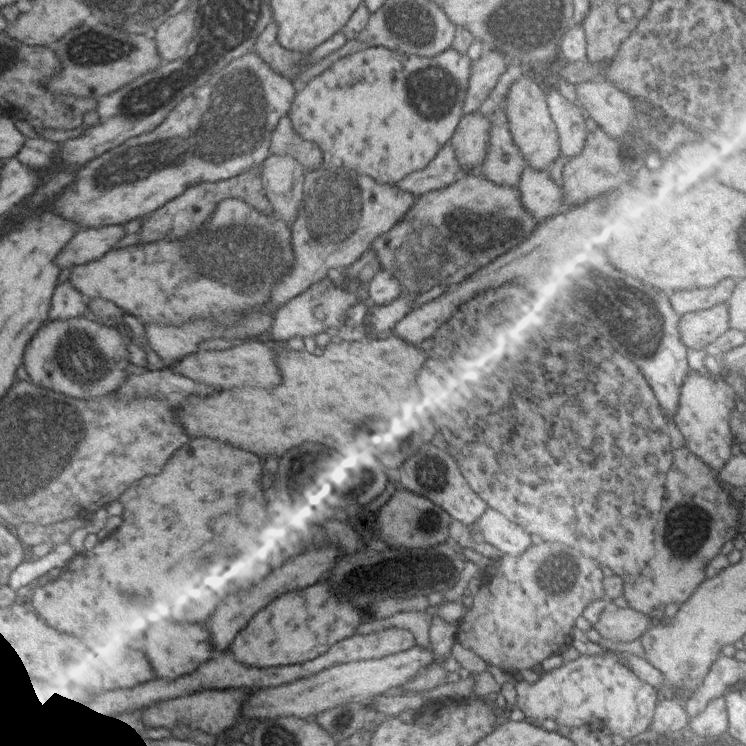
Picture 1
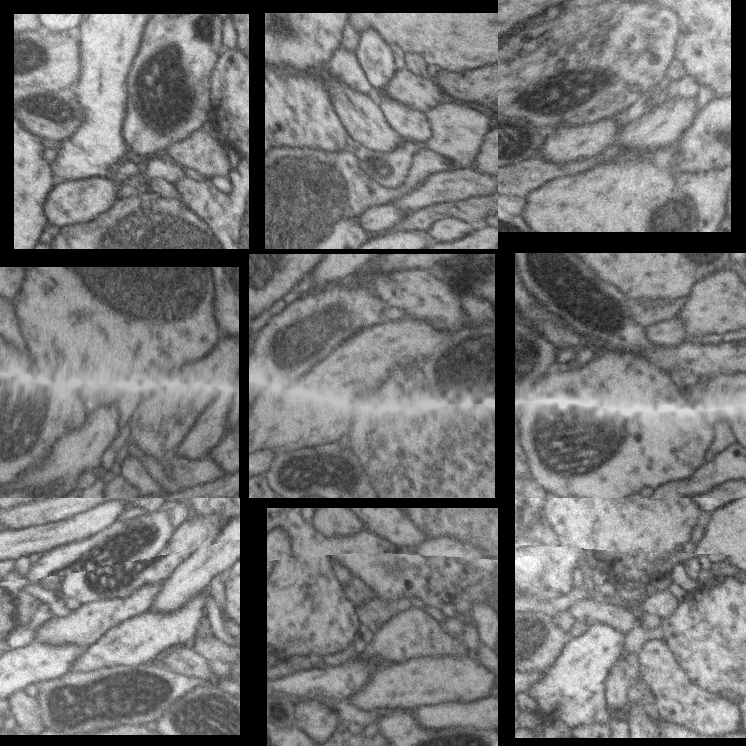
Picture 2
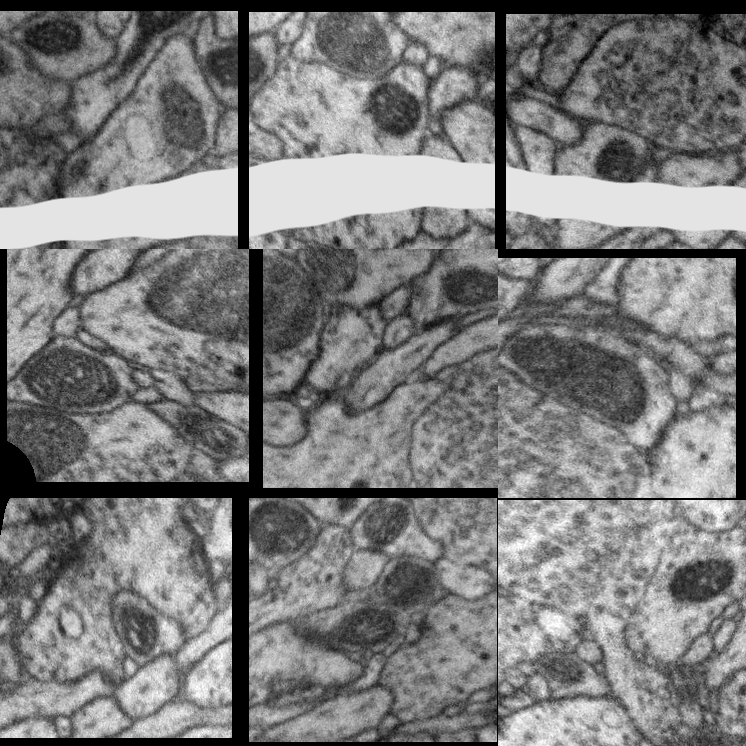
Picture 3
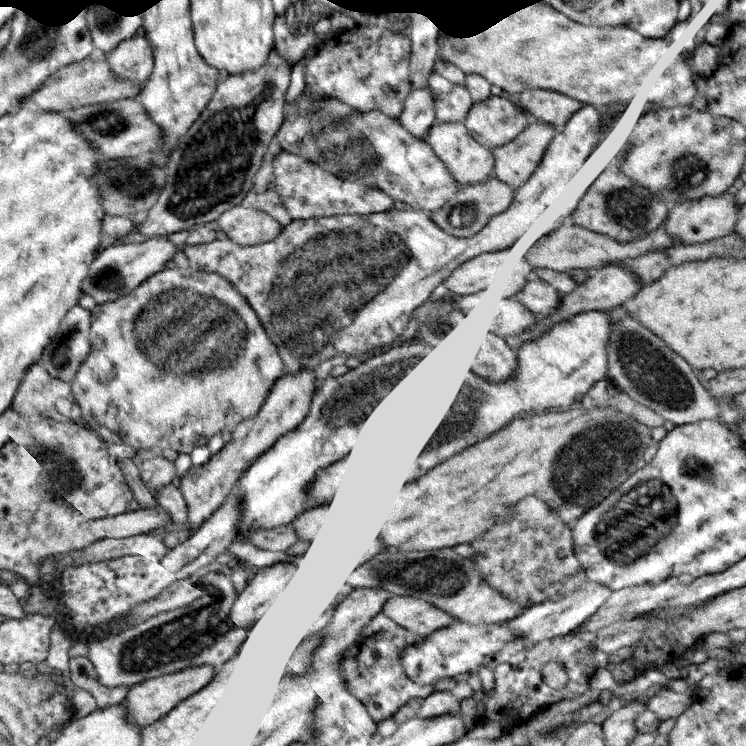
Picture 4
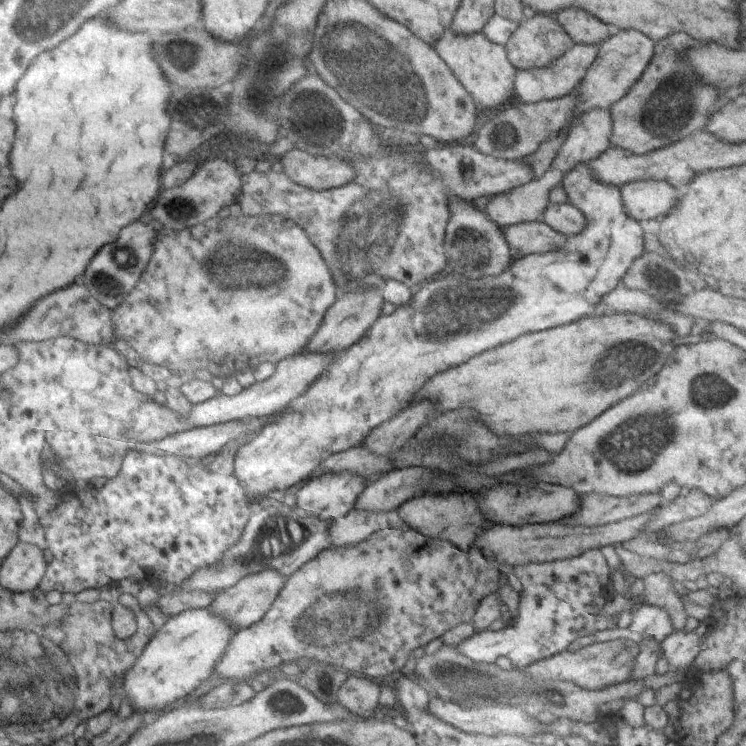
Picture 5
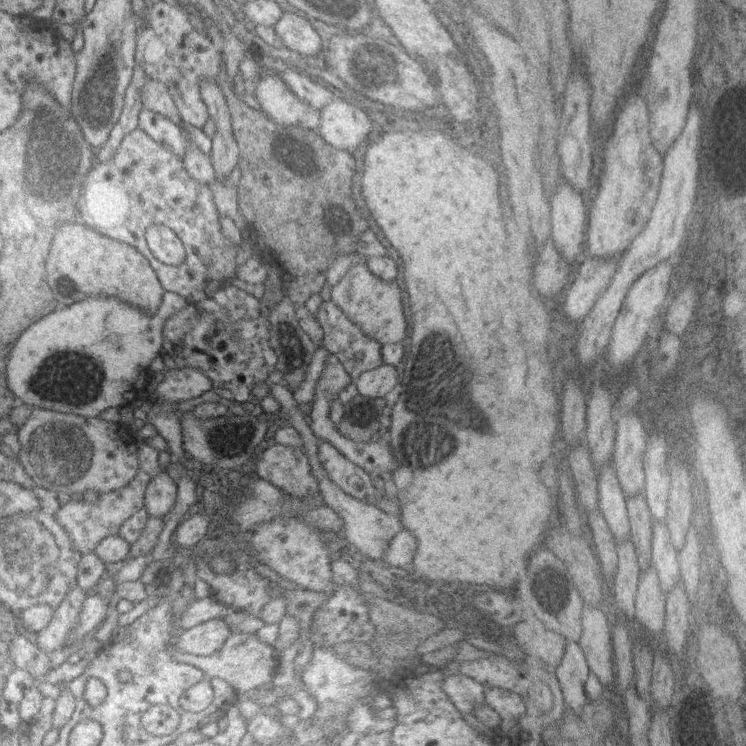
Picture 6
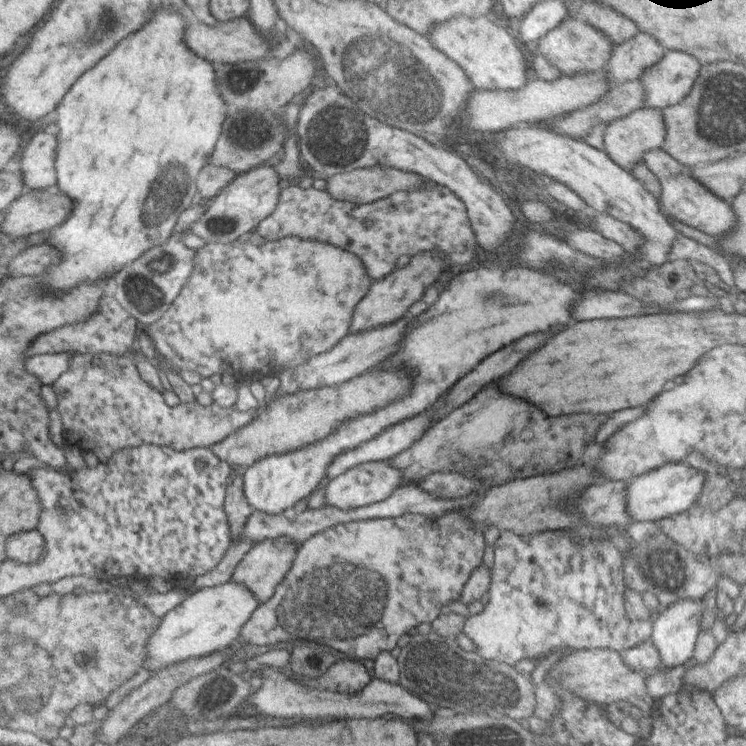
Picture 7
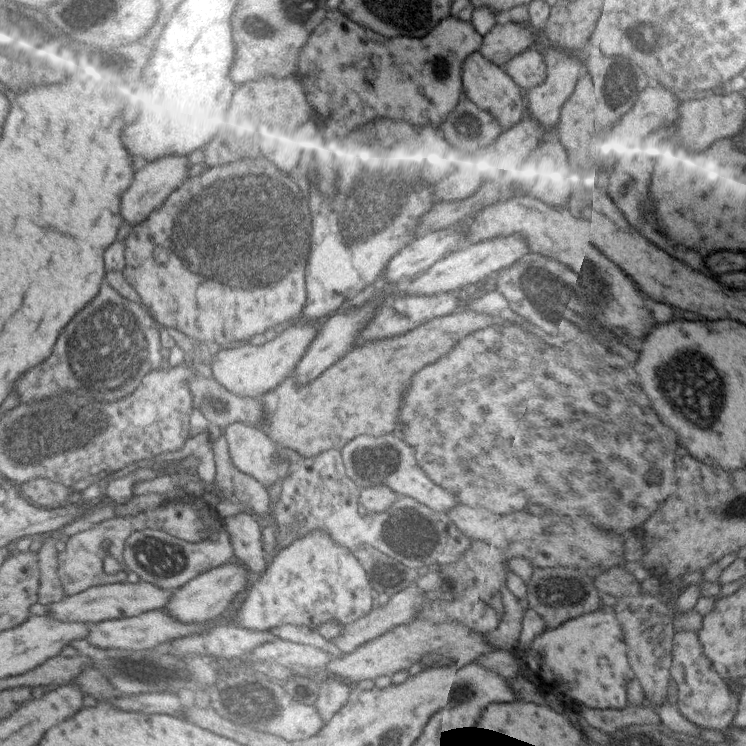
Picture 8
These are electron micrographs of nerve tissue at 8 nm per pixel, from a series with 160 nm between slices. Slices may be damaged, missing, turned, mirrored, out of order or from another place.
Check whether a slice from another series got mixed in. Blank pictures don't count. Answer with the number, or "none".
6

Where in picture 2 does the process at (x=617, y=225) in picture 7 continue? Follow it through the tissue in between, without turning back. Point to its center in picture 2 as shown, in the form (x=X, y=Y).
(x=450, y=229)

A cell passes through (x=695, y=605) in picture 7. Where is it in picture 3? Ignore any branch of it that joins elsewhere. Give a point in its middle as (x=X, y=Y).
(x=584, y=745)

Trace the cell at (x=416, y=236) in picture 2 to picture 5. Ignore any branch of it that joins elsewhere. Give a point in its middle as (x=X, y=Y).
(x=530, y=238)

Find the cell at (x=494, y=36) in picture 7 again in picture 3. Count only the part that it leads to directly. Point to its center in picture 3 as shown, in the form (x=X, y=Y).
(x=529, y=113)

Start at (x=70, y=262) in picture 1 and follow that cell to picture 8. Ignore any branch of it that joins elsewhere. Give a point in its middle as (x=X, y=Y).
(x=150, y=187)

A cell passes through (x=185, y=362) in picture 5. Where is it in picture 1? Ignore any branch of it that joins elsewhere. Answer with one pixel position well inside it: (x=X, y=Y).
(x=223, y=270)

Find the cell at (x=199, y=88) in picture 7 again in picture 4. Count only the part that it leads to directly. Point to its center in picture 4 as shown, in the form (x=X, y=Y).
(x=28, y=224)

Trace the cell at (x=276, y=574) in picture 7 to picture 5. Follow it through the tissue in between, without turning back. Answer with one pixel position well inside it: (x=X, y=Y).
(x=245, y=603)

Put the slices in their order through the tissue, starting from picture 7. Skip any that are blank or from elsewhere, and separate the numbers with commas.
7, 5, 4, 2, 8, 3, 1

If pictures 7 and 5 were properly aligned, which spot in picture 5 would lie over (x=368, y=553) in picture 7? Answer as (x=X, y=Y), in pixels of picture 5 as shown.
(x=390, y=560)

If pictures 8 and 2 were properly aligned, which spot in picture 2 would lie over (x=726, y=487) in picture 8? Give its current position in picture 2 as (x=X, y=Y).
(x=606, y=506)

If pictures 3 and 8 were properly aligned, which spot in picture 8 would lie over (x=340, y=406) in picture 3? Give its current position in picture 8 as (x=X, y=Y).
(x=306, y=347)

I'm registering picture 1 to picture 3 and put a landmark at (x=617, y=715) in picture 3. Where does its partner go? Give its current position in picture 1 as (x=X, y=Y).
(x=644, y=649)

